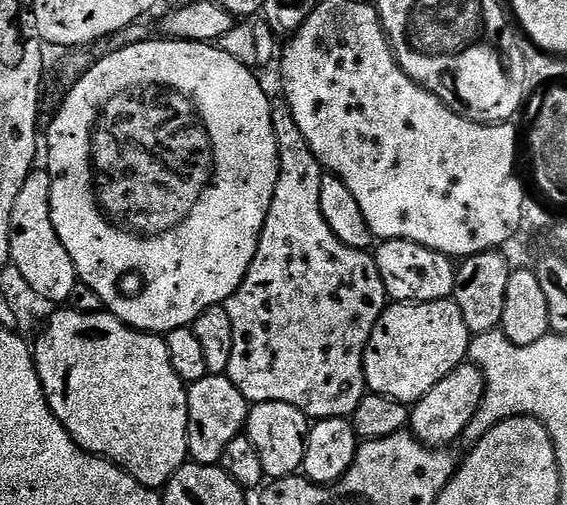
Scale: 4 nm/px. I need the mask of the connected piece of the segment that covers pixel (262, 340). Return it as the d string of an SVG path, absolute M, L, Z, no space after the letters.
M279 101L271 108L271 120L273 121L273 133L277 137L277 153L279 154L279 176L277 185L273 189L273 201L269 205L269 213L265 217L263 231L259 235L257 253L247 270L247 276L241 281L239 288L227 298L225 306L210 307L197 317L193 329L197 333L197 341L201 344L205 356L205 365L209 375L226 375L241 389L241 393L247 399L248 404L268 403L277 401L285 405L293 405L301 409L308 420L321 419L345 419L355 414L357 405L361 405L363 396L368 394L367 378L363 372L363 354L367 348L369 337L381 317L381 313L389 306L387 290L381 281L381 273L375 264L374 254L366 250L358 251L350 248L334 235L325 216L321 211L321 183L325 174L323 167L317 161L313 149L309 149L309 141L301 129L297 129L297 121L293 121L293 113L286 101Z

